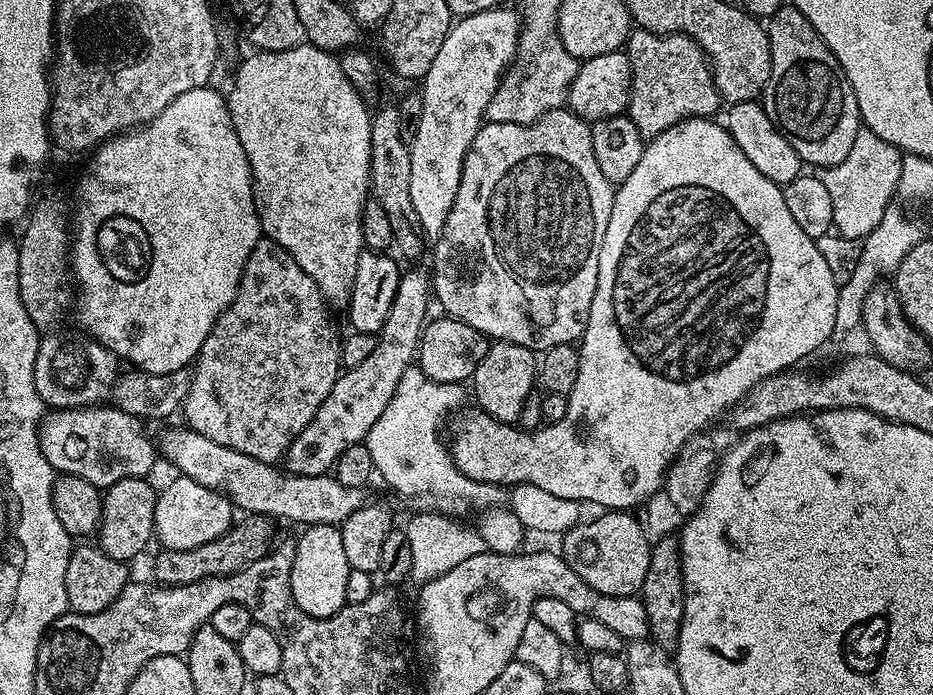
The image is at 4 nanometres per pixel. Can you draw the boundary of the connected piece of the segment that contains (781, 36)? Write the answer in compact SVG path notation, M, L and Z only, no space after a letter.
M785 2L767 21L768 41L770 42L770 58L772 69L768 84L764 88L762 103L766 114L776 126L787 136L790 146L797 151L805 165L813 169L834 167L842 162L850 152L857 137L862 121L858 110L858 98L854 98L854 90L830 46L806 22L806 14L798 10L791 2Z

